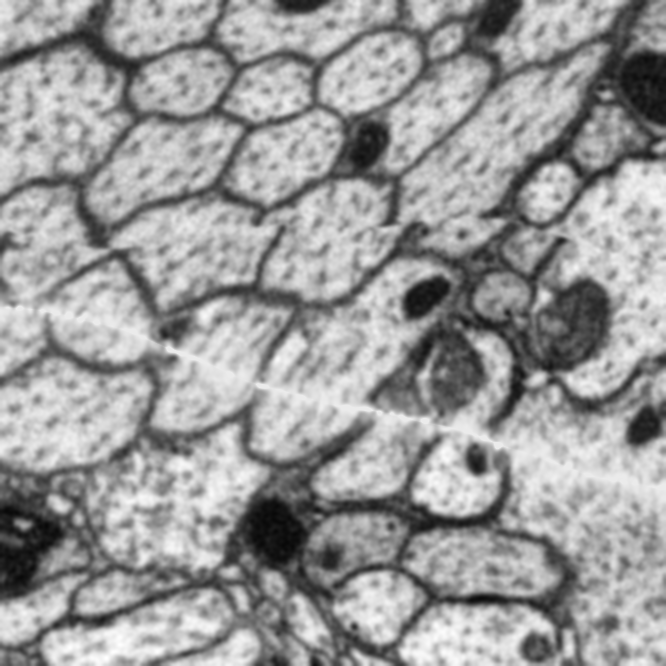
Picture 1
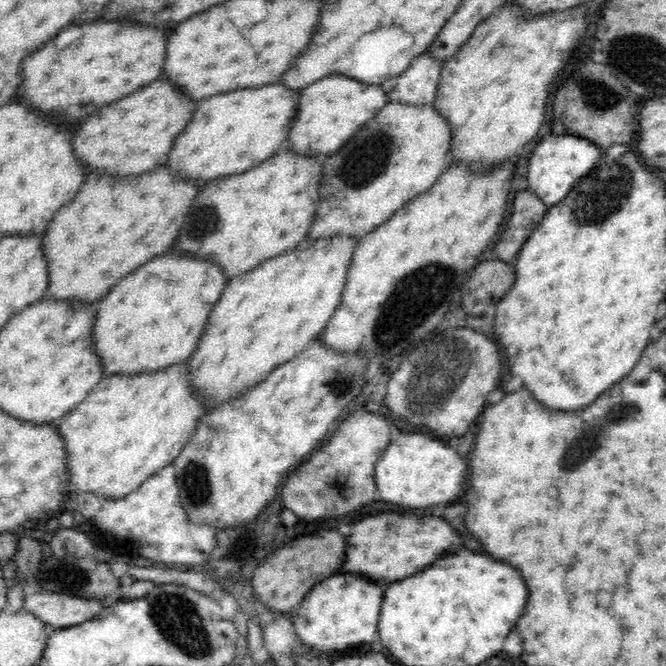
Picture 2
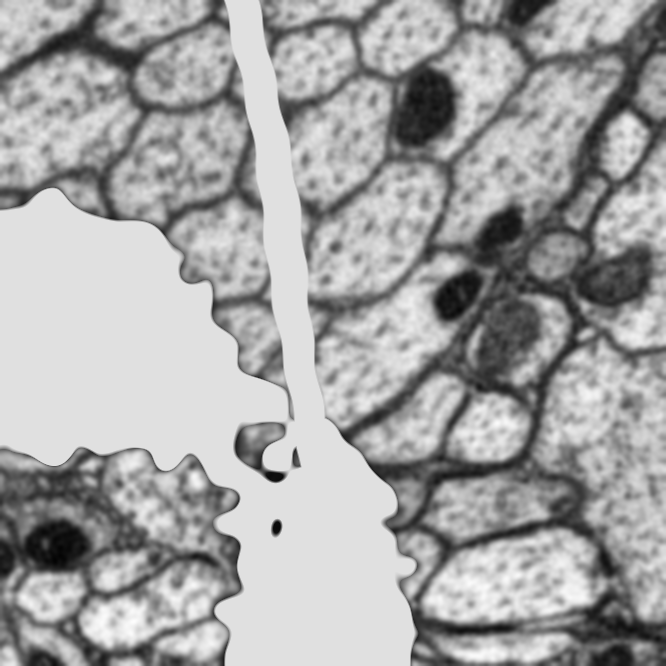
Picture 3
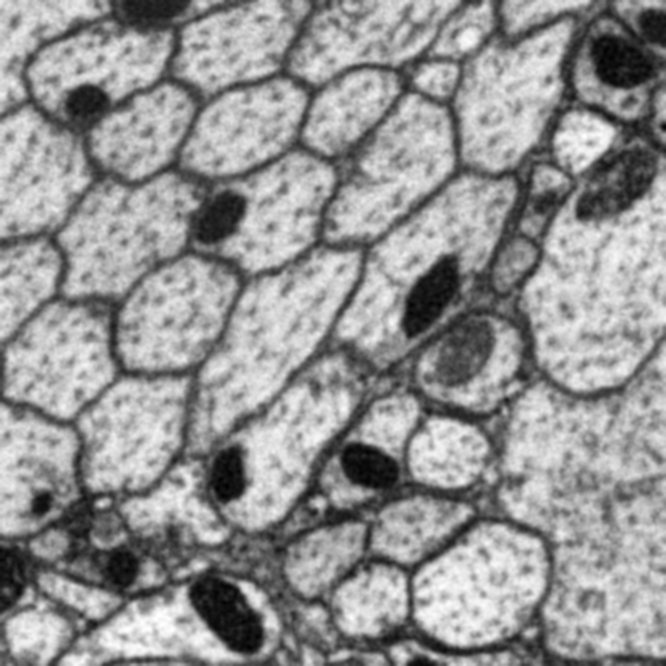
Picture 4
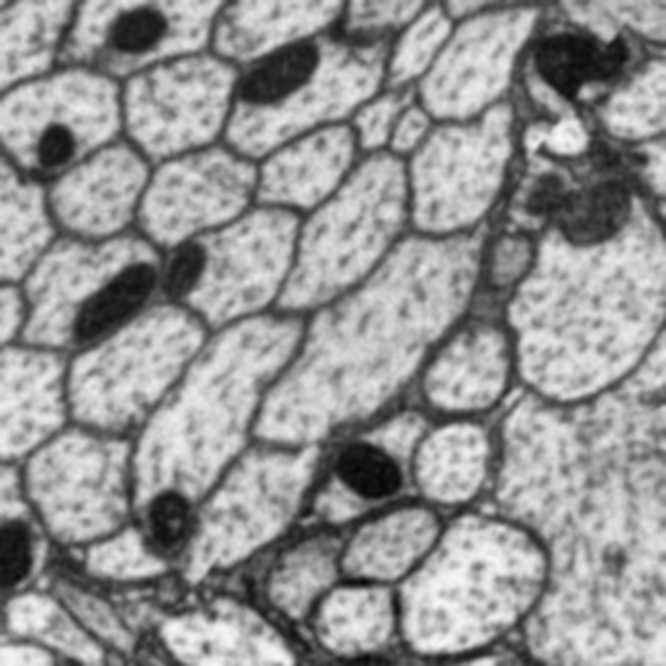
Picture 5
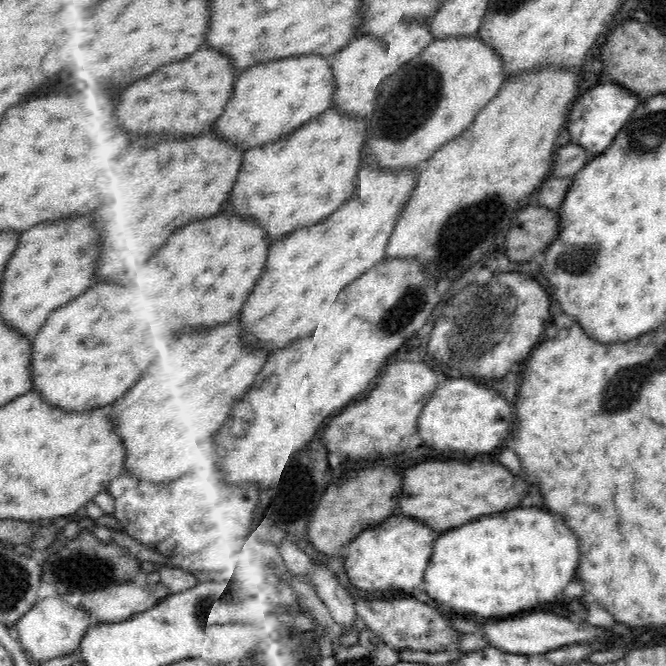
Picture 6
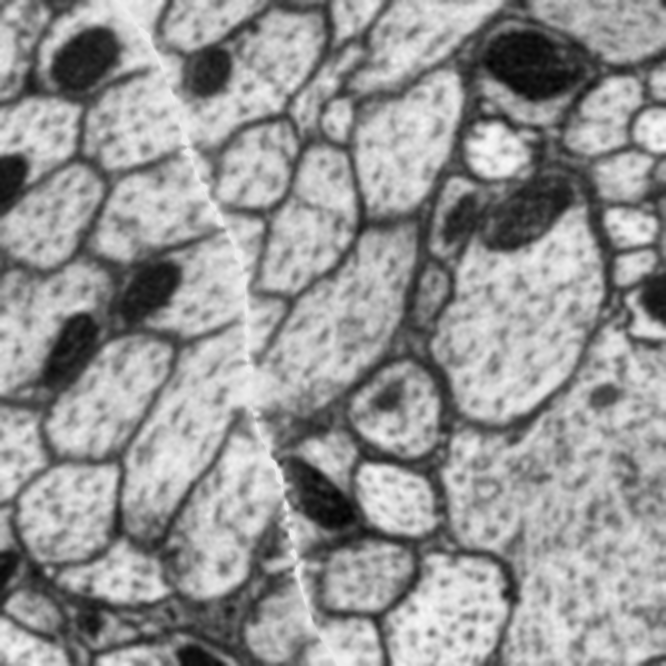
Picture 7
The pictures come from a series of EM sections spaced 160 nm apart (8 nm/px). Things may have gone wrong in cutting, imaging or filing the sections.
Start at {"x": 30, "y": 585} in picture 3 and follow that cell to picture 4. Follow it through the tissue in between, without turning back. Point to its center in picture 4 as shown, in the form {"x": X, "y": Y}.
{"x": 34, "y": 640}

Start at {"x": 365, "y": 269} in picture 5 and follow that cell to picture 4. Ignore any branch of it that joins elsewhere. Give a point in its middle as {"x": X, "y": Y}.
{"x": 413, "y": 154}

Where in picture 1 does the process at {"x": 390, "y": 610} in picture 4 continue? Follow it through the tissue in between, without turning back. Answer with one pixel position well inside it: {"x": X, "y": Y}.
{"x": 373, "y": 608}

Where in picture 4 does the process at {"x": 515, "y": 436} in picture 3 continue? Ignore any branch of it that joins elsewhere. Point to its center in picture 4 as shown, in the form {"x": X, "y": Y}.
{"x": 446, "y": 453}

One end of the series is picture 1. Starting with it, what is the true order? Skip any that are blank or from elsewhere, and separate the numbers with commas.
1, 3, 6, 2, 4, 7, 5

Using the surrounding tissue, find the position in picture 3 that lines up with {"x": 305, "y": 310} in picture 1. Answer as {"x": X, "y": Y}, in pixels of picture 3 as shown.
{"x": 366, "y": 282}

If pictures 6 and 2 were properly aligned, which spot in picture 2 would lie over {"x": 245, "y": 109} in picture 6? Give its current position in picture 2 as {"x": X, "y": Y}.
{"x": 221, "y": 122}

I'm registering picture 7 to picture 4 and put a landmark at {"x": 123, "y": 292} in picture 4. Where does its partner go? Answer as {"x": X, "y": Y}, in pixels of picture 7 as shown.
{"x": 65, "y": 362}

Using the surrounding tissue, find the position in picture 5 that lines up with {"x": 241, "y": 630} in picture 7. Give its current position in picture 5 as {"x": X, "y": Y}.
{"x": 274, "y": 573}

